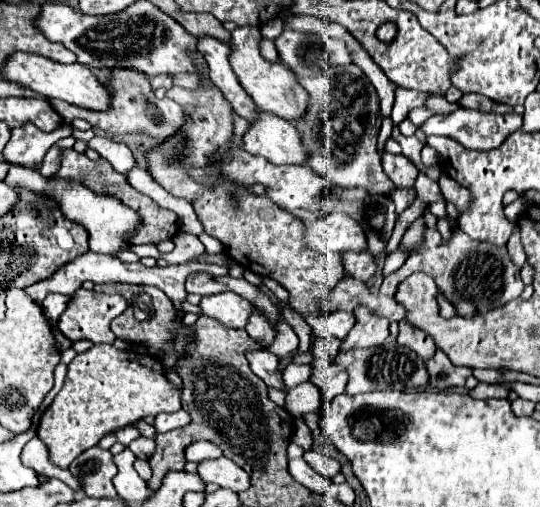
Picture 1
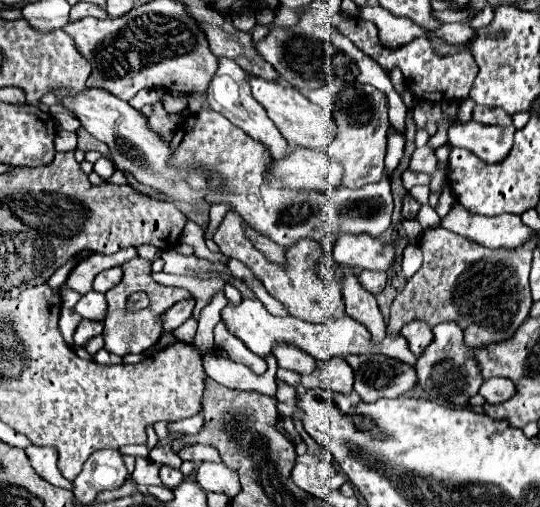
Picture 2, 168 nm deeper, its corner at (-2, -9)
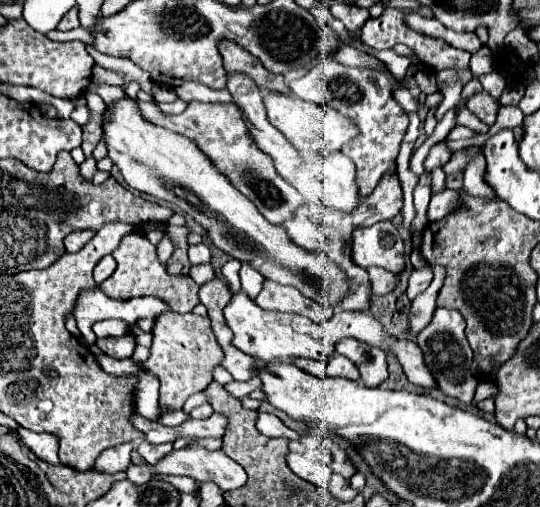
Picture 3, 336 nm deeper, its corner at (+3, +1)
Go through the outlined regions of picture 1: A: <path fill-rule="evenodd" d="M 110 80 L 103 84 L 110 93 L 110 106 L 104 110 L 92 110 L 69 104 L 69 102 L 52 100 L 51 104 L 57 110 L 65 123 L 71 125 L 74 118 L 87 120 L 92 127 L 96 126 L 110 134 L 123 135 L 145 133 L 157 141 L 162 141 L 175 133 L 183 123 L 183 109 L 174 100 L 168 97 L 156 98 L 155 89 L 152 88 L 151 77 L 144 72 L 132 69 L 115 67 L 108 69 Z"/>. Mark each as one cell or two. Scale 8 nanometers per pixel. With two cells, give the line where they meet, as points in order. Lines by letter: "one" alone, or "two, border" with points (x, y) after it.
A: one

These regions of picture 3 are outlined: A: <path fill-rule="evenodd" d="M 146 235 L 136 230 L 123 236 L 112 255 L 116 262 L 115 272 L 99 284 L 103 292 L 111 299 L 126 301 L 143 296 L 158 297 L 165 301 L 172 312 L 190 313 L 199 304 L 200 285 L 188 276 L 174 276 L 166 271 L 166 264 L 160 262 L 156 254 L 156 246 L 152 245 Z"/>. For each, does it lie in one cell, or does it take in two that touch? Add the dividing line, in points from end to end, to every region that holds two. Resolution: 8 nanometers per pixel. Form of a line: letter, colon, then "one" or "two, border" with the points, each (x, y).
A: one

